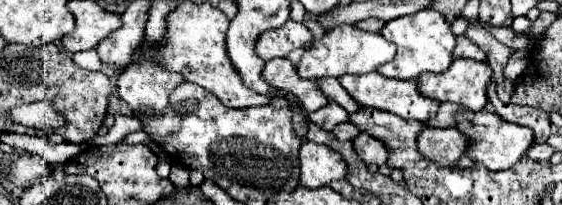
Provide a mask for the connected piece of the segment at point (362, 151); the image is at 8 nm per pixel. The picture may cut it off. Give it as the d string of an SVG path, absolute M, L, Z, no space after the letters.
M361 133L353 139L353 147L357 151L357 155L365 161L365 163L375 163L375 165L383 165L387 161L387 147L377 141L375 137Z

